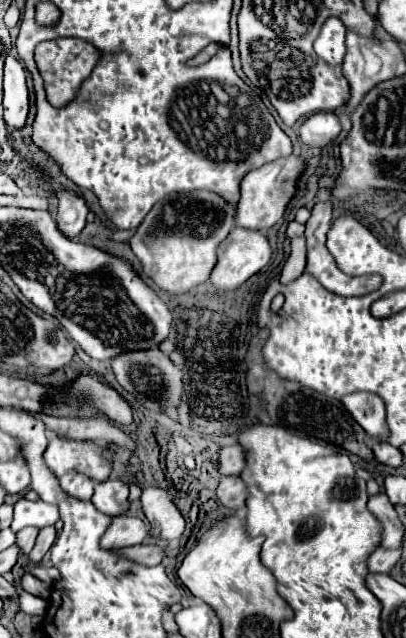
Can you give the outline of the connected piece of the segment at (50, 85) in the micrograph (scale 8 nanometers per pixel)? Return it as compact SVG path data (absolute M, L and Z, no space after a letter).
M53 39L53 41L43 41L35 49L35 61L39 65L41 77L45 81L45 91L47 99L55 107L65 107L71 103L81 87L81 83L91 75L95 63L99 59L99 51L93 49L87 41L79 39Z

